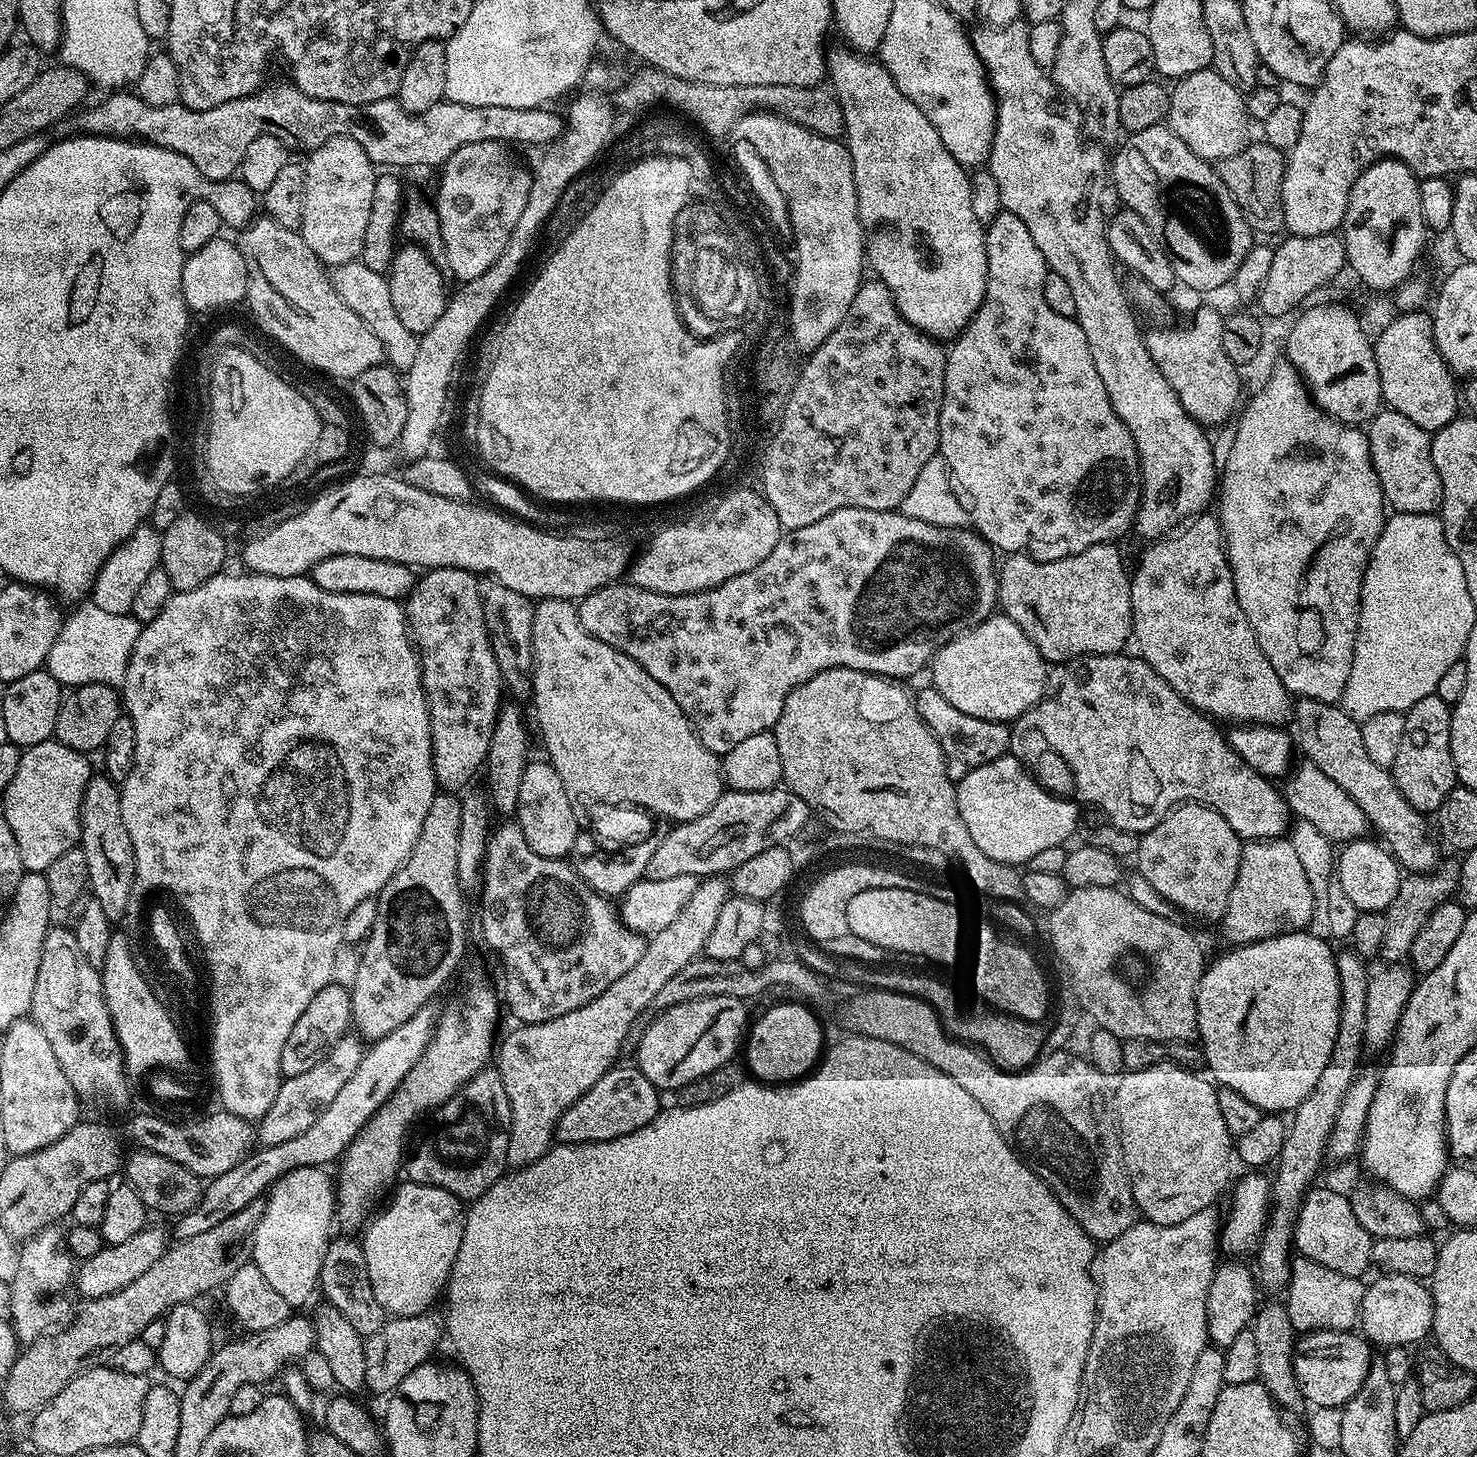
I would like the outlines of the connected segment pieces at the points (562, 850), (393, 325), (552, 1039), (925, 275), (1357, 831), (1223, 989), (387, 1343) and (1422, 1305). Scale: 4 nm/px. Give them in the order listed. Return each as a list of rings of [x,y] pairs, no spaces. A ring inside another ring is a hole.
[[[533,759],[526,770],[522,770],[522,787],[518,790],[514,820],[519,824],[526,842],[530,842],[530,850],[534,850],[534,854],[558,860],[571,853],[576,837],[582,831],[582,825],[576,821],[575,806],[562,778],[558,778],[558,770],[554,770],[547,759]]]
[[[357,258],[331,265],[328,280],[334,286],[338,298],[342,298],[342,302],[346,302],[346,306],[350,306],[350,310],[354,310],[354,314],[358,314],[358,318],[362,318],[362,322],[366,322],[370,330],[374,330],[374,338],[378,338],[378,342],[382,342],[384,347],[384,360],[397,373],[407,373],[408,368],[414,366],[414,358],[418,355],[418,336],[417,333],[406,330],[406,326],[402,326],[402,321],[398,319],[394,302],[390,298],[387,275],[378,270],[370,270],[370,266]]]
[[[724,876],[701,879],[694,890],[694,898],[686,902],[682,914],[678,914],[678,918],[674,918],[674,922],[670,922],[666,930],[658,930],[648,940],[642,958],[638,958],[637,964],[631,970],[626,970],[626,974],[622,974],[618,982],[610,982],[610,986],[602,990],[598,998],[586,1002],[586,1006],[578,1006],[578,1010],[570,1010],[570,1014],[562,1014],[562,1018],[554,1018],[541,1024],[520,1024],[504,1041],[499,1041],[498,1071],[502,1086],[506,1086],[506,1098],[510,1098],[512,1111],[512,1125],[508,1131],[508,1162],[513,1169],[519,1170],[533,1164],[553,1147],[558,1118],[562,1118],[564,1111],[574,1106],[574,1102],[578,1102],[578,1098],[582,1098],[582,1094],[586,1094],[586,1090],[590,1090],[590,1086],[594,1086],[594,1082],[598,1082],[598,1078],[602,1078],[602,1074],[606,1074],[613,1067],[615,1060],[612,1059],[619,1054],[632,1023],[644,1011],[652,1008],[658,990],[662,990],[662,986],[666,986],[666,982],[670,982],[670,978],[674,978],[674,974],[678,974],[682,966],[703,953],[706,938],[710,938],[710,930],[714,930],[714,922],[718,922],[718,914],[728,901],[729,895],[730,884]]]
[[[839,46],[827,53],[826,56],[826,76],[830,83],[831,91],[834,93],[837,102],[842,106],[844,115],[844,136],[846,137],[846,147],[852,159],[852,169],[854,170],[854,186],[856,187],[856,197],[858,198],[858,214],[860,215],[860,225],[864,227],[864,251],[866,253],[866,264],[872,268],[875,275],[890,290],[902,318],[910,322],[920,332],[927,336],[934,336],[941,342],[951,342],[964,331],[965,326],[974,318],[978,306],[983,302],[986,294],[986,282],[988,281],[988,267],[986,266],[986,246],[984,245],[985,225],[974,218],[974,210],[970,206],[972,197],[972,181],[969,173],[963,164],[957,162],[954,154],[942,146],[942,138],[938,138],[938,130],[930,126],[930,121],[926,119],[926,114],[898,90],[898,82],[890,78],[890,74],[884,69],[884,65],[879,59],[869,58],[867,55],[854,52],[846,46]]]
[[[1301,759],[1283,781],[1282,795],[1288,804],[1289,813],[1296,820],[1312,823],[1320,833],[1326,834],[1333,845],[1343,846],[1349,841],[1362,840],[1369,835],[1370,825],[1362,806],[1358,806],[1358,802],[1354,802],[1354,798],[1350,798],[1350,794],[1346,794],[1338,782],[1326,778],[1318,766],[1306,759]]]
[[[1307,930],[1299,932],[1287,932],[1285,936],[1272,936],[1269,940],[1260,940],[1257,944],[1242,944],[1233,947],[1232,952],[1220,956],[1216,961],[1209,963],[1204,969],[1204,975],[1200,978],[1200,985],[1196,988],[1196,1017],[1198,1018],[1198,1044],[1204,1054],[1204,1062],[1211,1079],[1217,1085],[1238,1090],[1242,1098],[1254,1102],[1260,1111],[1265,1114],[1291,1113],[1310,1090],[1318,1083],[1318,1077],[1322,1075],[1322,1069],[1326,1062],[1330,1062],[1330,1050],[1334,1050],[1334,1038],[1338,1038],[1338,1018],[1340,1017],[1340,983],[1338,982],[1338,968],[1336,966],[1336,952],[1331,948],[1328,940],[1313,936]]]
[[[429,1310],[417,1316],[398,1316],[385,1319],[382,1330],[378,1334],[367,1337],[364,1342],[366,1354],[366,1388],[370,1393],[384,1392],[392,1394],[397,1391],[406,1378],[418,1366],[429,1363],[433,1359],[432,1351],[440,1344],[440,1336],[445,1335],[446,1320],[436,1310]]]
[[[1402,1274],[1377,1275],[1373,1284],[1364,1290],[1358,1328],[1373,1345],[1380,1344],[1381,1349],[1413,1346],[1432,1330],[1434,1306],[1429,1285],[1423,1280],[1415,1280]]]

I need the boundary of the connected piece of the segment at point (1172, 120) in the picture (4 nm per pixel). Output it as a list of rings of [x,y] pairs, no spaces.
[[[1209,66],[1189,76],[1181,76],[1170,93],[1167,127],[1178,134],[1198,158],[1219,162],[1248,147],[1250,121],[1245,97],[1216,68]]]

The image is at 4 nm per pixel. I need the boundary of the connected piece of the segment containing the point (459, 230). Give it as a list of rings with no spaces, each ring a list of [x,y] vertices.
[[[470,142],[470,146],[462,146],[462,150],[454,150],[450,158],[439,169],[440,189],[434,195],[438,222],[442,222],[442,239],[446,241],[446,258],[450,258],[448,272],[463,282],[470,278],[478,278],[478,274],[486,274],[494,262],[498,262],[498,254],[506,250],[506,242],[510,242],[510,234],[514,226],[518,226],[518,217],[526,206],[526,198],[530,194],[532,173],[523,168],[511,156],[509,145],[500,142]]]

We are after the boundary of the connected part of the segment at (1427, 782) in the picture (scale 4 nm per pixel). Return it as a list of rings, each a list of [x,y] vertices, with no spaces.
[[[1435,694],[1422,698],[1422,702],[1414,702],[1414,706],[1406,713],[1406,731],[1402,733],[1402,746],[1398,749],[1398,758],[1394,758],[1390,769],[1398,790],[1410,802],[1410,806],[1417,808],[1425,814],[1435,813],[1442,806],[1446,794],[1450,794],[1452,788],[1457,787],[1458,781],[1454,762],[1450,754],[1450,722],[1452,721],[1452,709],[1442,698]]]

